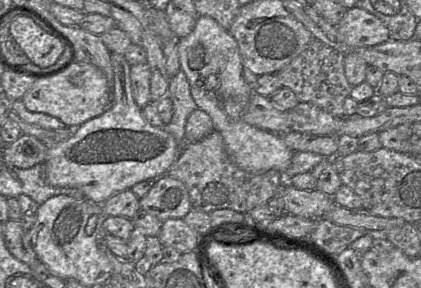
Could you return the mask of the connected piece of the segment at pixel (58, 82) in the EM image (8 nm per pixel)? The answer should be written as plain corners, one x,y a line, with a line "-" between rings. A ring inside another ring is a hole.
76,61
59,74
35,79
21,100
29,111
45,113
59,119
66,127
77,128
84,122
101,115
109,107
110,82
96,66

